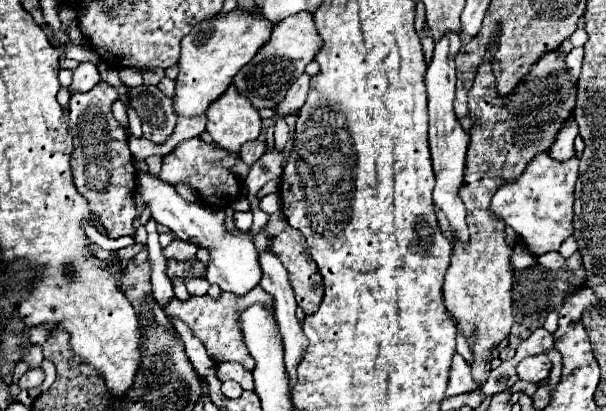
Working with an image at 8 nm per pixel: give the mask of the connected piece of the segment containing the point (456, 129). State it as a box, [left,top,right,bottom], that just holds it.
[425,32,469,242]

